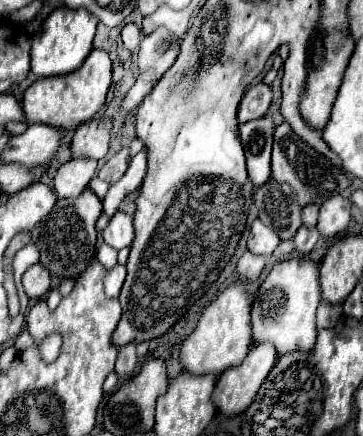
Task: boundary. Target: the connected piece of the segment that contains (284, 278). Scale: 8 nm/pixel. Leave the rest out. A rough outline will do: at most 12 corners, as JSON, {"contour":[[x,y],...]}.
{"contour":[[316,262],[274,264],[252,304],[254,342],[312,350]]}

